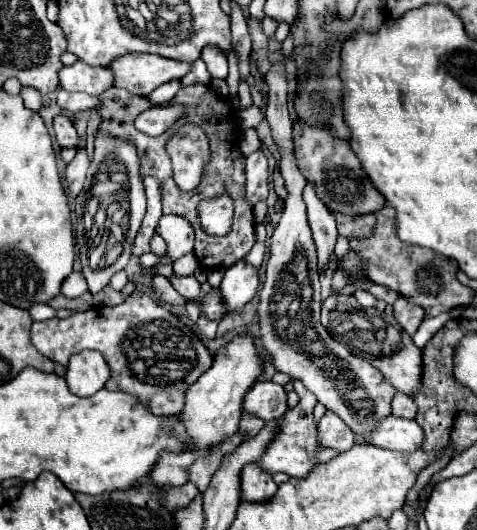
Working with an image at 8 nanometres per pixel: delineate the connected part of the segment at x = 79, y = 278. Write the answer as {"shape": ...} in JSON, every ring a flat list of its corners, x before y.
{"shape":[[72,271,72,273,64,279,64,283,62,283,62,287,60,287,60,293,62,293,64,297,68,297,68,299,76,299,76,297,84,295,86,291,88,291,88,285,86,285,84,275,78,271]]}

